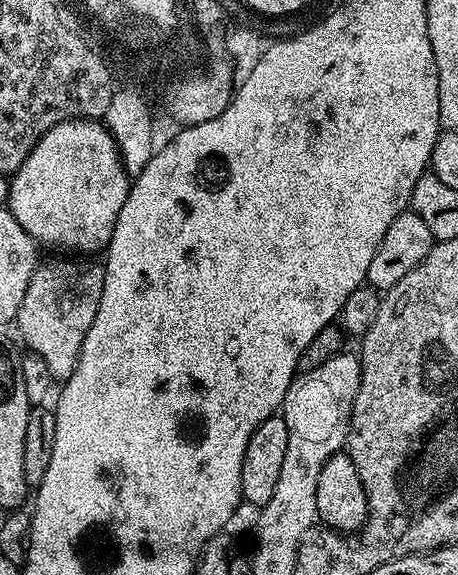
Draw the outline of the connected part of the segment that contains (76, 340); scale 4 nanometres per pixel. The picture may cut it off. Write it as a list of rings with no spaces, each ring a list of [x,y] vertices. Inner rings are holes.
[[[60,258],[64,260],[52,260],[49,264],[40,262],[36,265],[34,274],[30,278],[30,286],[26,286],[26,298],[22,298],[22,306],[18,310],[14,321],[14,328],[20,331],[20,336],[24,339],[24,344],[29,353],[38,358],[42,358],[42,362],[46,362],[46,366],[50,366],[50,374],[54,374],[54,378],[58,381],[66,381],[70,378],[70,374],[74,374],[74,366],[78,366],[78,358],[80,357],[80,351],[82,350],[82,342],[86,338],[86,334],[90,330],[90,326],[94,326],[94,314],[98,314],[98,302],[102,298],[102,286],[104,285],[104,270],[99,263],[95,264],[95,259],[84,258],[81,264],[75,264],[75,259],[72,258]]]

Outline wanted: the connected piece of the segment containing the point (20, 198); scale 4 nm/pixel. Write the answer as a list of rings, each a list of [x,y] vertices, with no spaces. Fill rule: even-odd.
[[[99,119],[94,120],[64,120],[58,126],[54,126],[44,135],[42,139],[32,147],[32,152],[26,158],[26,162],[22,162],[22,166],[16,169],[11,177],[8,185],[8,203],[6,205],[12,217],[18,222],[18,226],[22,226],[22,230],[26,230],[26,234],[30,234],[30,238],[36,241],[37,245],[48,248],[61,248],[61,253],[76,254],[72,252],[84,252],[80,254],[96,254],[92,252],[103,253],[108,247],[110,238],[114,234],[114,226],[118,222],[118,214],[122,214],[122,206],[128,197],[130,187],[130,177],[128,169],[124,167],[118,146],[114,142],[114,138],[108,132],[107,124]]]

